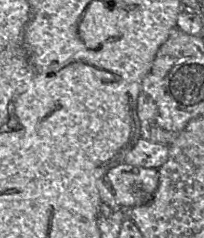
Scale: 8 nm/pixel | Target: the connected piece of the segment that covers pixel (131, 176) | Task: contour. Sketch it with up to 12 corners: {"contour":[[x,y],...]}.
{"contour":[[121,163],[106,173],[123,208],[148,203],[158,169]]}

